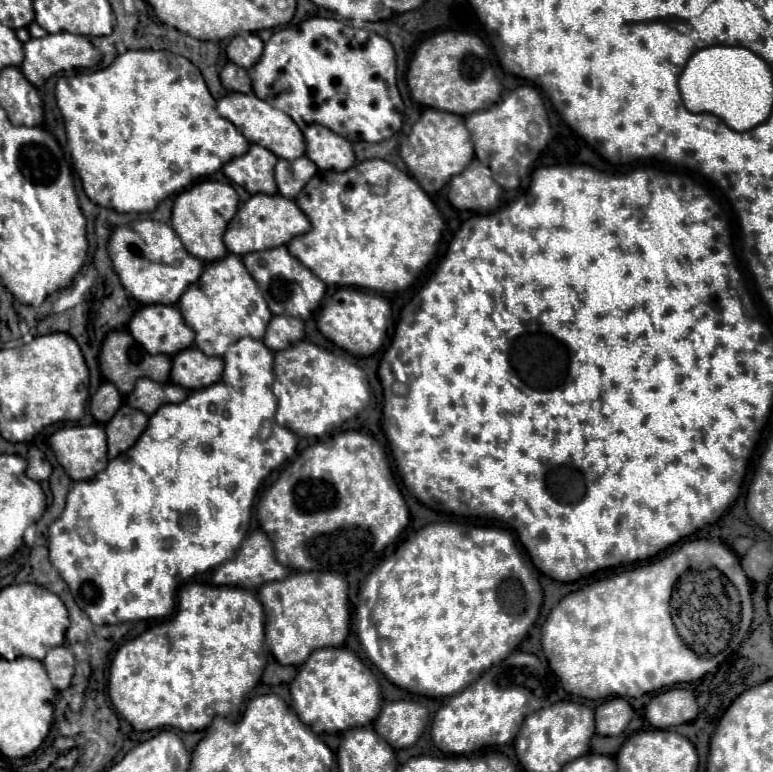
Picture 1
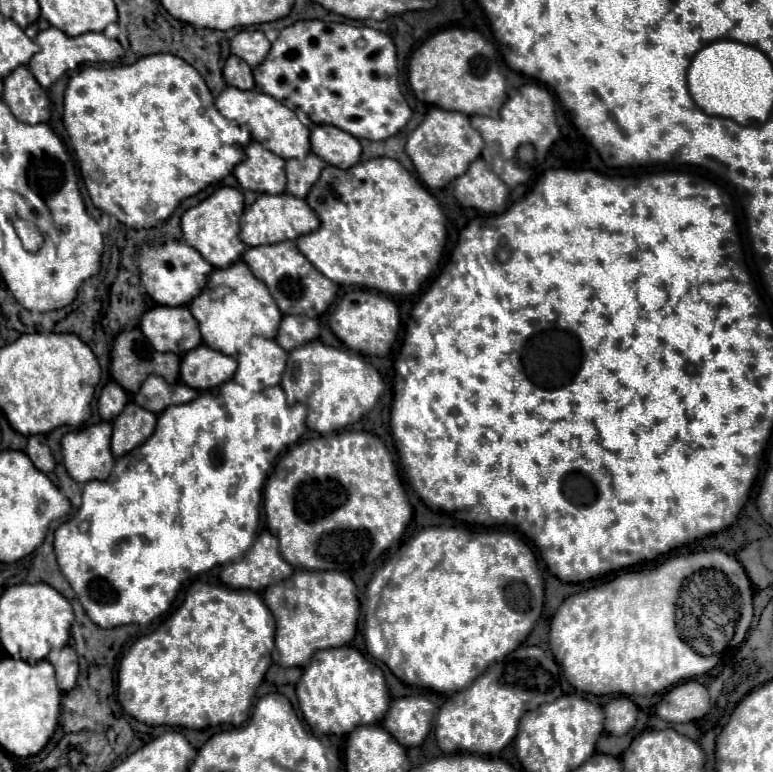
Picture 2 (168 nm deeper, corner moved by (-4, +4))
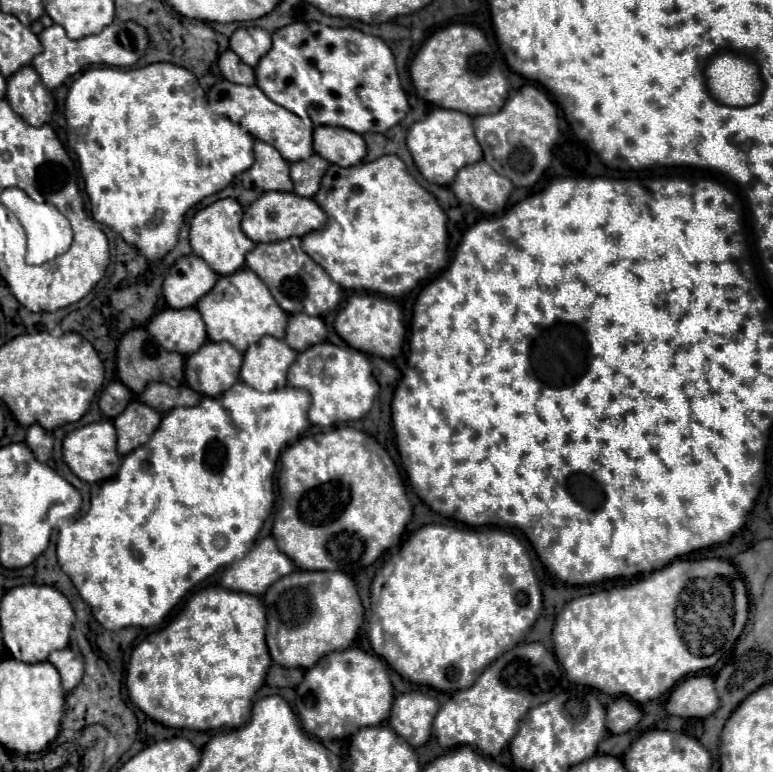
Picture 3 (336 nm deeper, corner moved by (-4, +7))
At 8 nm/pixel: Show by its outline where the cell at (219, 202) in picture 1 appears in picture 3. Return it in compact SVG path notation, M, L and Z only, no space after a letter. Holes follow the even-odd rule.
M234 198L218 200L202 210L198 210L190 222L190 244L196 256L200 256L216 274L228 276L244 266L244 258L254 250L254 242L242 232L242 206Z

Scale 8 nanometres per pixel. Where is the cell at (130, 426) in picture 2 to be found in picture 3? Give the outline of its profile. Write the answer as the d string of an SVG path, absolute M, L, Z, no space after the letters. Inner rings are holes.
M132 400L128 404L128 410L124 410L124 414L114 420L118 432L118 454L126 456L132 450L144 446L144 442L148 442L148 438L158 428L160 420L160 412L152 410L150 406L144 406L138 400Z

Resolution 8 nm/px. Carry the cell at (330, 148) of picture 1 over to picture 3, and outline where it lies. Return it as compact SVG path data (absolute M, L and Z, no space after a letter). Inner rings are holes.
M318 126L314 128L314 150L332 164L354 166L366 156L366 142L352 130Z

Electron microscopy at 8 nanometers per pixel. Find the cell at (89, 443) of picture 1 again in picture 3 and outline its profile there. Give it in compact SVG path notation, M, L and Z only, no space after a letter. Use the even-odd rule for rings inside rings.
M102 420L102 422L92 422L82 428L72 430L64 438L64 462L70 466L70 470L84 482L92 484L98 480L112 478L122 462L122 456L116 452L116 428L112 420Z

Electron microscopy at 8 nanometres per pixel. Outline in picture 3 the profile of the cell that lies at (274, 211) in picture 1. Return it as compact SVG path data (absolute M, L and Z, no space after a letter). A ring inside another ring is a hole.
M264 192L256 202L252 202L246 208L242 230L250 240L258 244L258 242L278 242L292 236L302 238L308 232L322 228L324 222L326 214L312 198L300 198L294 192Z

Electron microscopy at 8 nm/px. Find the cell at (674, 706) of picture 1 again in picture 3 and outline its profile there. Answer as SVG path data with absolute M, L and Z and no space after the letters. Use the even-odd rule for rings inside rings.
M690 676L674 686L666 702L666 710L672 716L682 718L706 718L720 708L720 700L710 676Z

